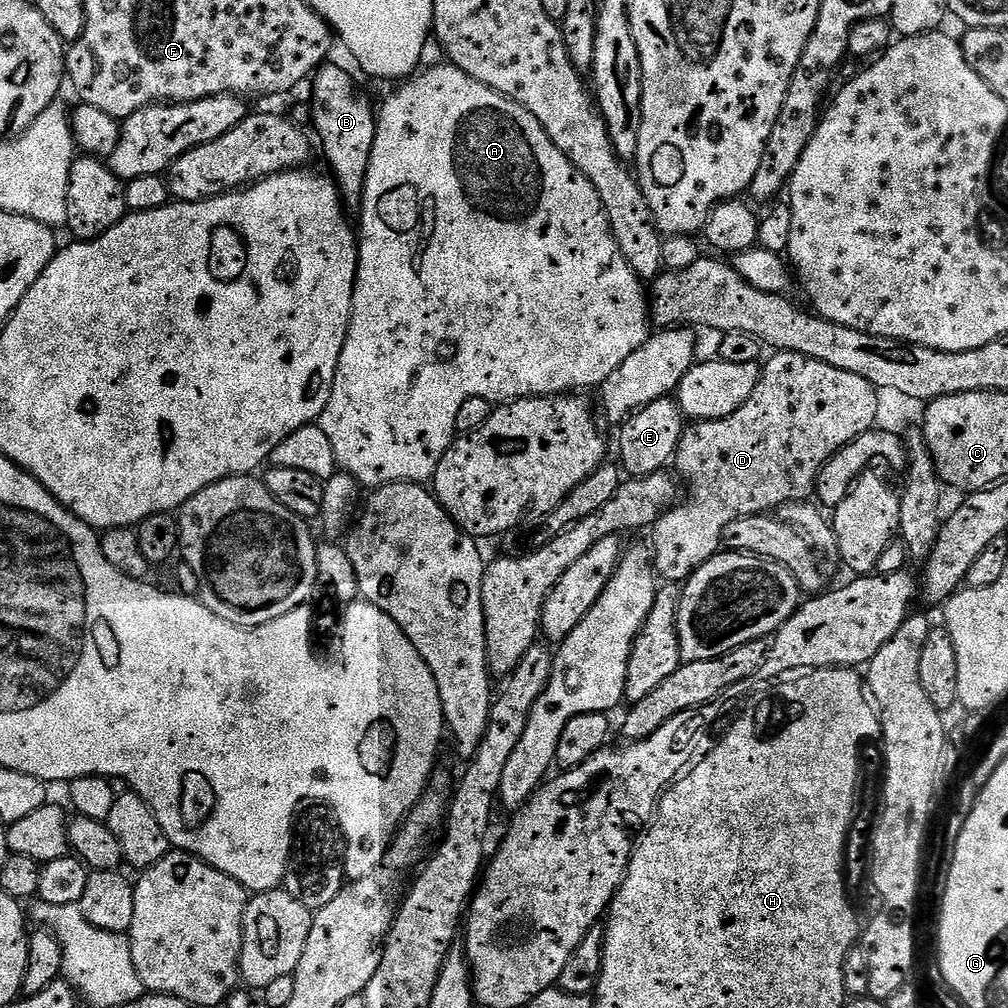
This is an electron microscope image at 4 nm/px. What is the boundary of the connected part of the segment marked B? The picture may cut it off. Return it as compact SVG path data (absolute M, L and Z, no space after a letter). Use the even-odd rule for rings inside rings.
M325 63L311 81L310 124L316 127L316 136L324 147L324 156L332 167L331 175L345 205L356 210L364 199L364 183L374 146L377 113L374 111L374 104L372 108L366 97L356 93L356 84L352 81L351 74L332 63Z

